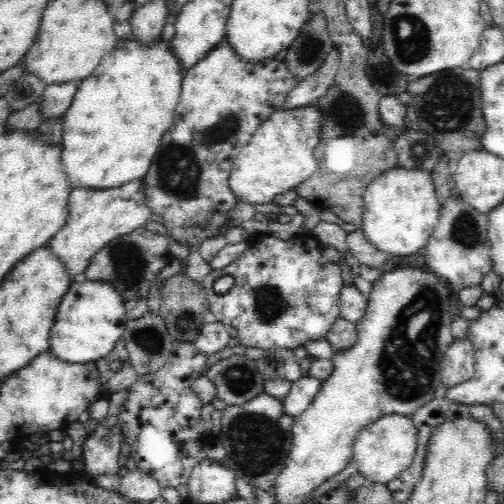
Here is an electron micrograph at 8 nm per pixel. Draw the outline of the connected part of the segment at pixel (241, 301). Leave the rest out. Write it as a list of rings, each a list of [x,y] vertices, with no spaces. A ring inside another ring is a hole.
[[[257,233],[256,238],[247,242],[247,249],[235,262],[222,270],[211,270],[202,281],[209,300],[210,318],[236,328],[239,344],[256,346],[265,351],[274,347],[292,350],[308,341],[324,339],[340,317],[339,294],[344,286],[337,263],[328,262],[323,267],[318,263],[325,246],[314,235],[292,236],[282,240],[269,233]],[[219,276],[232,276],[234,282],[227,292],[218,295],[212,285]]]

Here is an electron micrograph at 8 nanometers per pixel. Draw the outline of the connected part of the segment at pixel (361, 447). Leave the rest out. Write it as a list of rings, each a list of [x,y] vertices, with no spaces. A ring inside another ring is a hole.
[[[388,413],[359,430],[354,442],[353,460],[358,472],[368,483],[386,485],[410,467],[416,449],[417,428],[412,418],[402,413]]]

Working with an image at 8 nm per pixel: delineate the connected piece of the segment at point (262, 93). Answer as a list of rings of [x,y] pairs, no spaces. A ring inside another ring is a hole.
[[[228,39],[204,56],[200,62],[185,71],[182,92],[174,110],[172,127],[164,133],[159,149],[144,176],[148,208],[160,214],[173,238],[199,247],[209,236],[224,233],[228,228],[226,212],[236,206],[238,197],[231,190],[229,176],[236,156],[248,144],[253,133],[264,120],[284,109],[288,94],[299,83],[284,60],[266,58],[249,62],[235,53]]]

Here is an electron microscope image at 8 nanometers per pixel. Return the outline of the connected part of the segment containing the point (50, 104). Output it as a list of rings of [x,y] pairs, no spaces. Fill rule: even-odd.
[[[68,81],[65,83],[50,83],[42,94],[43,120],[46,118],[56,118],[63,116],[74,100],[78,90],[78,81]]]

